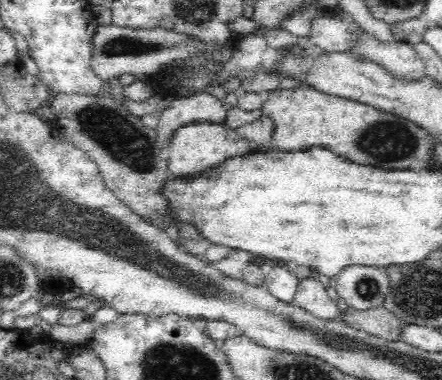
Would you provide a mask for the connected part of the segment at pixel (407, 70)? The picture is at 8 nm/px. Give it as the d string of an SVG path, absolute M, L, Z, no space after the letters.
M364 33L357 46L350 50L360 58L369 58L381 64L396 78L414 80L426 75L426 63L410 45L401 41L383 43L374 35Z

